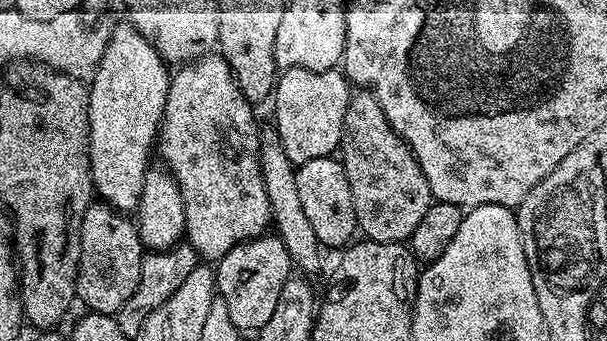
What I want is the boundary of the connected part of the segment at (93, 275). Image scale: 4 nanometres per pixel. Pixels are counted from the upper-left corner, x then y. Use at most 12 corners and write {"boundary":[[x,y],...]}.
{"boundary":[[83,212],[76,297],[116,315],[139,284],[136,225]]}

